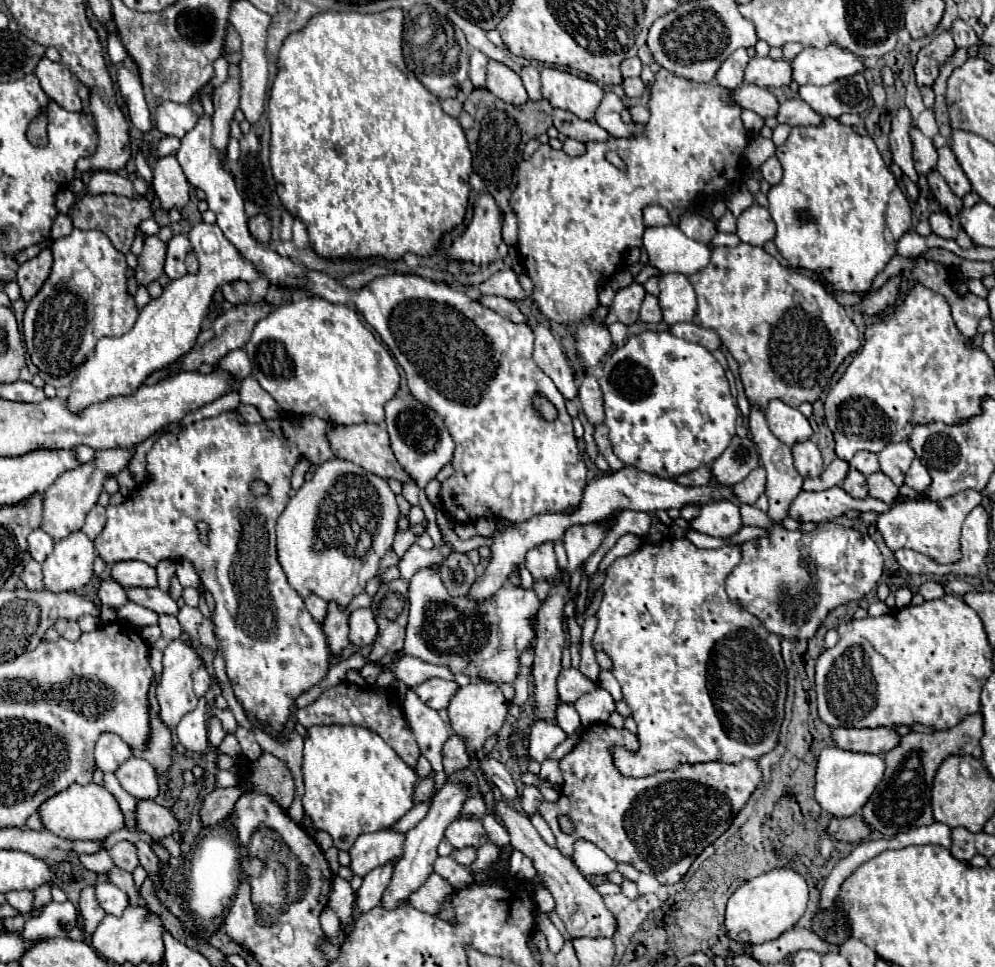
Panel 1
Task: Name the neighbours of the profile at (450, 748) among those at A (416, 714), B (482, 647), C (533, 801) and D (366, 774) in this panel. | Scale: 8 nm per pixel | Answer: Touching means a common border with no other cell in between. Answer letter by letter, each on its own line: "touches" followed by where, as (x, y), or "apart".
A: touches (442, 755)
B: apart
C: apart
D: apart

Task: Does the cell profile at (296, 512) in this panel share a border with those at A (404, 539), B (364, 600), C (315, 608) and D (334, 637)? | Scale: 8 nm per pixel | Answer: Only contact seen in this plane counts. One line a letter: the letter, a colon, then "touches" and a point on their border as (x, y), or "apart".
A: touches (391, 539)
B: touches (354, 598)
C: touches (318, 595)
D: touches (337, 602)

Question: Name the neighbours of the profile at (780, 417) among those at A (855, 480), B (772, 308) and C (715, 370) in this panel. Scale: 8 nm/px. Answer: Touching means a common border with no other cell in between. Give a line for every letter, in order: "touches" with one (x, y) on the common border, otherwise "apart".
A: apart
B: touches (780, 400)
C: apart

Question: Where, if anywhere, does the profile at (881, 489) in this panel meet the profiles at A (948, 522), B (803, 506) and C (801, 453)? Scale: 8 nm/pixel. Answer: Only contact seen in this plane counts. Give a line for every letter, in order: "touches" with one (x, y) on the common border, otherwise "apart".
A: touches (897, 501)
B: touches (880, 500)
C: apart

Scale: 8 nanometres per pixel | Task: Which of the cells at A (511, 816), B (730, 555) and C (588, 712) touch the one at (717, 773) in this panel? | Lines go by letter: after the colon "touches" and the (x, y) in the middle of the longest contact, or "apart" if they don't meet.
A: touches (561, 853)
B: touches (664, 770)
C: touches (593, 723)

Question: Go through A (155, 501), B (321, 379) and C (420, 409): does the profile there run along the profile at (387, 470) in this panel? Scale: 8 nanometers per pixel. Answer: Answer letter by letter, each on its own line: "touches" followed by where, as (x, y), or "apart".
A: touches (330, 442)
B: touches (360, 422)
C: touches (394, 454)

